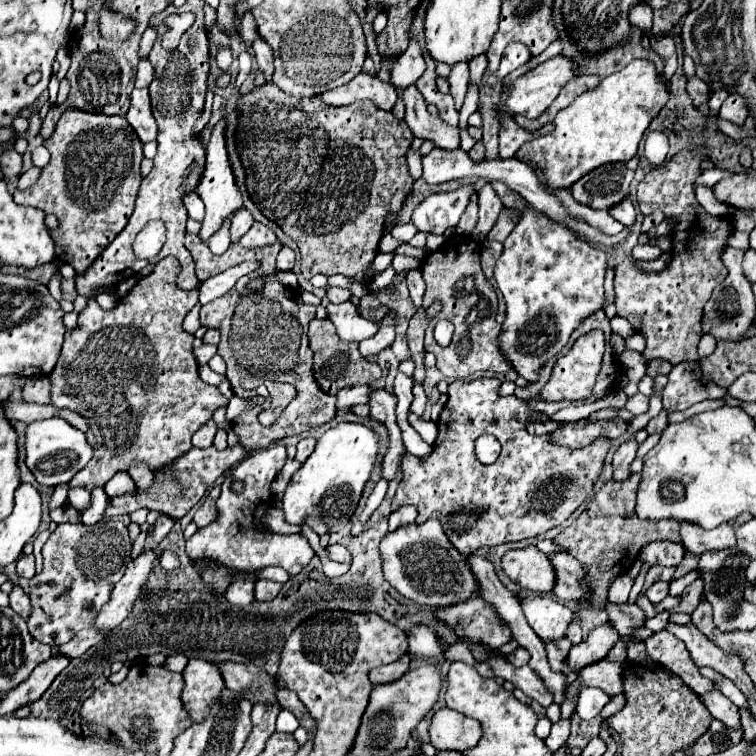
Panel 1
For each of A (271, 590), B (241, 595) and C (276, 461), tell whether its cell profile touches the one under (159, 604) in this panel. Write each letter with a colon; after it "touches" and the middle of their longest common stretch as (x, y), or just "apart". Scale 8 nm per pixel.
A: touches (272, 598)
B: touches (234, 604)
C: touches (304, 566)

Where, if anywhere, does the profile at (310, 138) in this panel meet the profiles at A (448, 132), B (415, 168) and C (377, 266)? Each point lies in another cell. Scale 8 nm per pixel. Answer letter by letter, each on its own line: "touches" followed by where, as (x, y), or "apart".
A: touches (409, 127)
B: touches (407, 166)
C: touches (368, 266)

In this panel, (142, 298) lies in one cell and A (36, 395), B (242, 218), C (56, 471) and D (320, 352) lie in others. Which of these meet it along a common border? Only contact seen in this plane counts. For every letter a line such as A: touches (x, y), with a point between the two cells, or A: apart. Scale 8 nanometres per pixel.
A: touches (50, 389)
B: apart
C: touches (89, 461)
D: apart

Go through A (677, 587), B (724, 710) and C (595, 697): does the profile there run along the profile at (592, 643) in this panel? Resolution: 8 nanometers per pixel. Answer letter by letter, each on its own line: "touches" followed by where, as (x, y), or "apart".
A: apart
B: apart
C: apart

